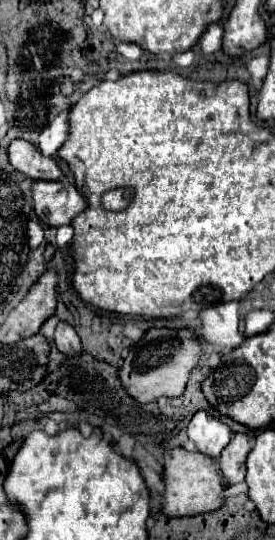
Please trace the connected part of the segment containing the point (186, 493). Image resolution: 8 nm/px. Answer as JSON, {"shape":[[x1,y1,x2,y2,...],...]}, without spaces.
{"shape":[[172,448,164,454,164,514,166,516,194,516,218,510,224,506,222,492,226,490,226,480,222,478,218,466,212,458,200,452,188,452,184,448]]}

